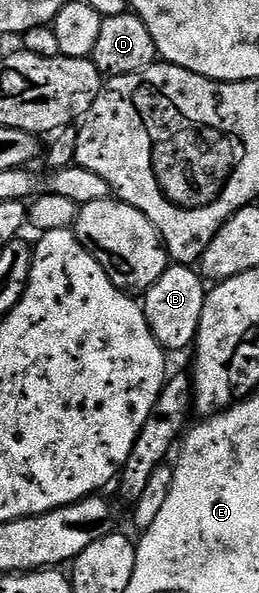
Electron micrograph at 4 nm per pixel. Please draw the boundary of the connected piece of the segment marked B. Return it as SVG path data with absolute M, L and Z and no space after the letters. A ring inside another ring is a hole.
M175 263L169 264L168 270L149 287L147 293L143 294L142 304L146 315L146 323L150 323L150 331L154 335L154 339L158 339L158 343L165 351L184 349L187 345L189 348L195 342L198 335L198 323L202 319L205 296L206 282L199 272L191 265L177 265Z

